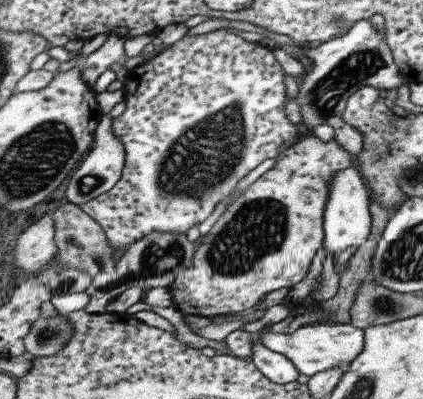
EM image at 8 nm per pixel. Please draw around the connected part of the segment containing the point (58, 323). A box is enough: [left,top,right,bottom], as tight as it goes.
[23,313,73,357]

